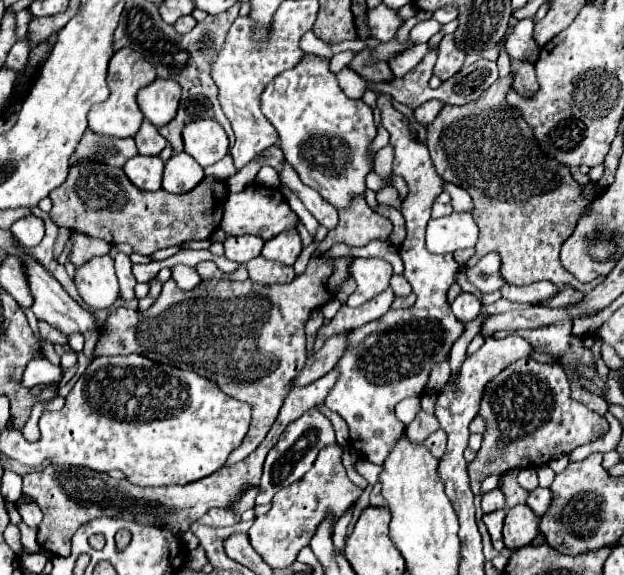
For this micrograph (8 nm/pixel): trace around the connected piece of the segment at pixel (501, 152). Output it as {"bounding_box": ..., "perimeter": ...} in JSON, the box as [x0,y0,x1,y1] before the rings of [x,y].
{"bounding_box":[426,76,605,295],"perimeter":[[[508,76],[508,78],[504,78],[504,80],[496,80],[496,82],[490,86],[490,92],[484,92],[480,98],[476,98],[476,100],[470,102],[470,104],[464,104],[464,106],[450,106],[450,104],[444,104],[442,110],[440,110],[440,114],[434,118],[434,122],[428,124],[428,140],[426,140],[426,146],[428,146],[428,150],[430,150],[432,162],[434,162],[434,166],[436,166],[436,172],[438,172],[446,182],[452,182],[452,184],[456,184],[456,186],[460,186],[460,188],[466,188],[466,192],[472,196],[472,202],[474,202],[472,218],[476,220],[476,224],[478,224],[478,228],[480,228],[480,238],[478,238],[478,242],[476,242],[475,245],[475,254],[468,260],[466,267],[474,267],[480,258],[482,258],[484,254],[488,254],[488,252],[498,252],[500,258],[502,258],[500,276],[502,276],[508,284],[526,286],[528,282],[550,280],[550,282],[554,282],[558,288],[560,288],[562,284],[572,284],[574,288],[586,295],[600,284],[600,282],[603,282],[605,277],[600,276],[600,279],[595,279],[589,283],[581,283],[576,280],[576,278],[562,266],[562,262],[560,262],[560,248],[562,248],[562,244],[568,240],[568,236],[574,232],[576,222],[578,222],[580,214],[584,212],[584,206],[588,206],[588,202],[590,202],[592,198],[582,200],[582,198],[580,198],[582,186],[572,180],[570,168],[564,166],[564,164],[560,164],[560,162],[552,162],[548,156],[542,154],[542,150],[538,150],[536,140],[532,138],[532,128],[520,118],[520,112],[518,112],[516,108],[510,108],[510,106],[504,102],[504,94],[508,92],[508,86],[512,86],[512,76]]]}

